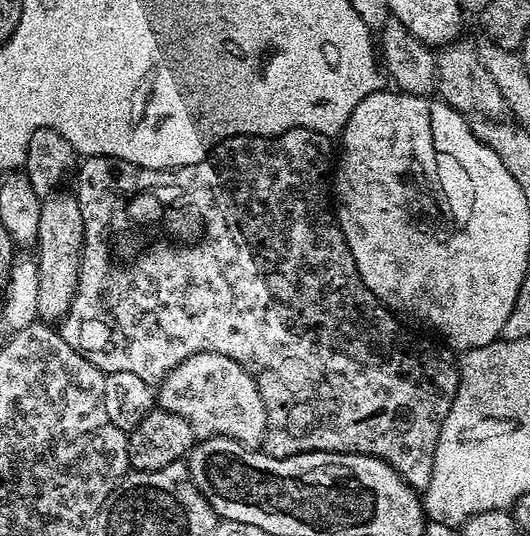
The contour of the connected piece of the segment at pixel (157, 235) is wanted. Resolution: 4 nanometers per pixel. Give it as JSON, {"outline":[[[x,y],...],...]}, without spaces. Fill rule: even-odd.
{"outline":[[[291,128],[285,132],[280,132],[277,136],[229,136],[228,139],[223,140],[223,142],[216,145],[211,152],[214,153],[214,162],[216,162],[216,166],[218,166],[218,170],[220,170],[220,176],[222,176],[222,180],[220,180],[220,188],[222,188],[222,192],[218,194],[218,200],[222,200],[222,202],[220,202],[222,206],[218,206],[218,208],[220,208],[220,218],[214,218],[214,224],[206,222],[206,224],[202,224],[202,226],[208,228],[208,230],[224,230],[224,252],[220,252],[220,248],[212,248],[212,246],[210,246],[210,244],[222,244],[222,236],[216,236],[216,232],[214,232],[214,236],[212,236],[214,240],[212,240],[212,238],[206,238],[206,232],[204,232],[202,236],[198,236],[198,238],[196,238],[196,236],[194,236],[194,238],[192,238],[192,236],[190,236],[190,238],[188,238],[188,236],[182,236],[184,232],[188,232],[188,234],[196,232],[194,228],[196,228],[196,226],[200,228],[200,222],[204,222],[204,220],[200,220],[200,208],[192,202],[192,196],[188,196],[190,192],[186,192],[184,186],[180,186],[178,182],[173,182],[171,171],[147,173],[146,178],[152,183],[149,184],[150,190],[156,195],[156,198],[148,198],[148,200],[146,200],[146,206],[140,206],[140,208],[136,210],[136,214],[132,214],[130,211],[130,202],[132,201],[134,188],[120,188],[120,186],[116,184],[116,180],[114,180],[114,178],[118,176],[118,172],[120,172],[118,168],[122,166],[122,160],[114,158],[113,156],[87,157],[78,168],[78,176],[80,172],[78,192],[90,192],[90,184],[98,184],[98,208],[96,208],[94,212],[90,211],[90,214],[98,214],[98,230],[104,230],[104,240],[102,240],[102,242],[84,242],[84,248],[81,254],[80,277],[77,280],[77,290],[75,294],[73,294],[73,300],[69,306],[66,317],[64,317],[64,319],[58,324],[58,331],[60,337],[66,342],[66,346],[74,346],[74,350],[78,350],[78,354],[82,354],[82,358],[86,358],[90,363],[94,366],[98,366],[106,374],[109,372],[129,372],[130,374],[138,374],[138,378],[142,378],[142,382],[146,382],[153,386],[159,385],[160,381],[163,380],[169,372],[173,372],[182,361],[186,358],[190,358],[194,354],[198,354],[199,352],[222,354],[226,358],[238,362],[238,366],[242,366],[247,370],[250,374],[250,378],[258,386],[260,397],[262,398],[264,409],[266,410],[266,422],[268,423],[268,431],[264,434],[264,443],[262,445],[262,450],[267,456],[273,456],[274,458],[281,460],[287,456],[297,456],[303,452],[357,452],[363,456],[373,456],[379,460],[384,460],[402,479],[404,479],[405,482],[409,484],[410,487],[417,490],[423,490],[430,486],[430,478],[432,477],[432,471],[434,470],[434,450],[438,446],[438,438],[440,437],[440,431],[444,425],[444,423],[440,421],[440,359],[442,358],[443,361],[450,362],[454,360],[454,352],[451,347],[445,346],[443,343],[437,342],[435,339],[432,339],[433,341],[423,340],[422,337],[415,336],[412,332],[407,332],[407,330],[400,325],[403,323],[401,323],[393,313],[389,312],[388,307],[386,307],[386,305],[383,304],[383,302],[380,301],[370,289],[368,289],[366,282],[362,282],[362,278],[358,274],[358,266],[350,254],[350,246],[346,242],[346,238],[340,229],[340,221],[336,219],[334,200],[330,195],[330,177],[334,172],[334,152],[332,156],[332,144],[333,141],[329,139],[329,137],[324,136],[321,132],[315,132],[309,128]],[[102,182],[108,182],[110,188],[102,188],[102,190],[100,190],[100,184],[102,184]],[[160,248],[164,248],[166,254],[158,254]]]}

